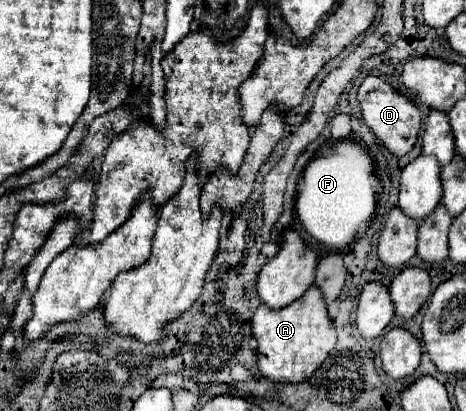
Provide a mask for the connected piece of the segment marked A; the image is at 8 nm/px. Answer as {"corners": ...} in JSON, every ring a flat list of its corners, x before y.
{"corners":[[310,286,302,298,284,310,268,310,268,306,260,304,252,318,252,332,258,340,258,368,272,382,296,384,308,380,336,346,336,328,318,286]]}

